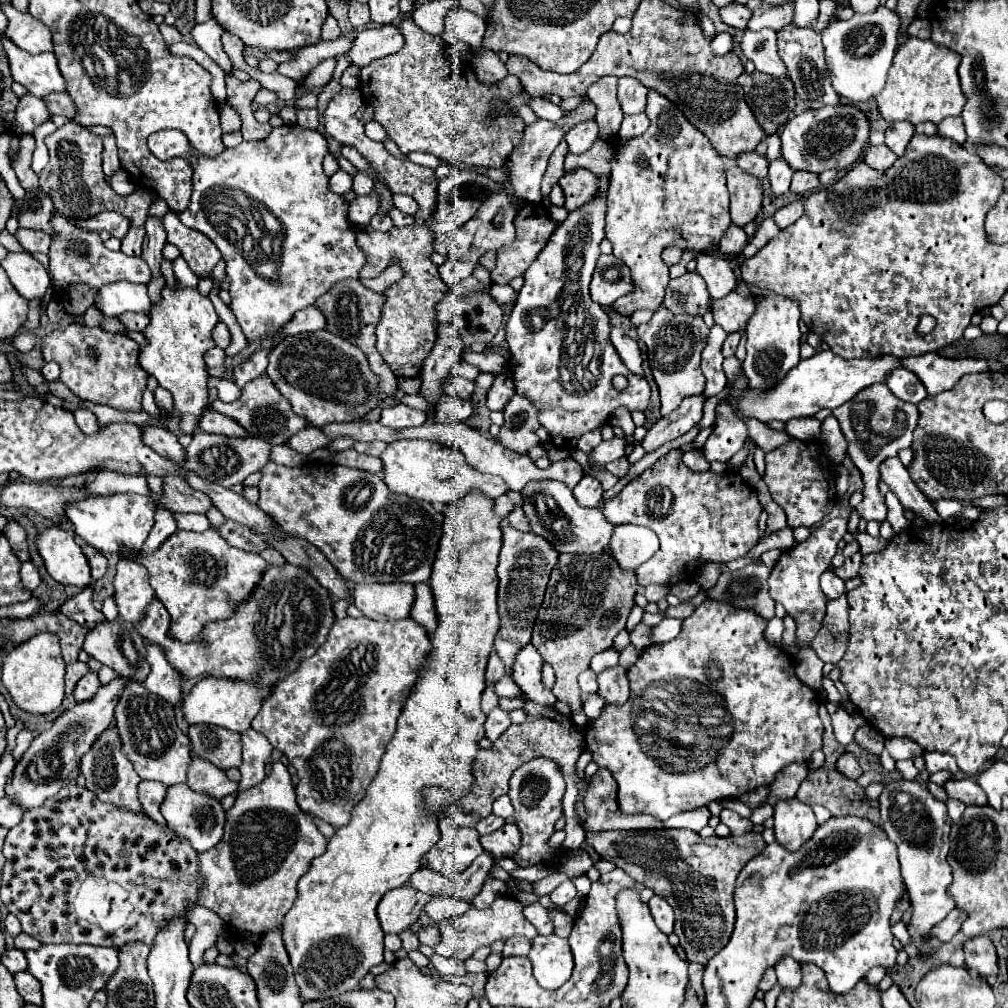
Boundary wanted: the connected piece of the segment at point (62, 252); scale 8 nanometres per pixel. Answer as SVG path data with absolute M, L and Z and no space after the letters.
M52 217L50 219L52 227L56 229L56 237L52 239L50 247L50 271L54 277L54 291L64 293L68 285L76 283L88 283L94 289L100 289L102 285L108 285L110 281L132 281L132 283L144 283L148 285L152 281L152 271L146 265L142 257L128 257L122 251L110 251L102 245L102 239L98 233L84 233L86 229L74 229L68 219L62 217Z

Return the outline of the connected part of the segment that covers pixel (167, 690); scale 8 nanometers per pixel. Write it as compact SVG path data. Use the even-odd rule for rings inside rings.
M146 641L146 661L150 663L150 673L144 681L144 687L160 697L166 697L166 701L174 705L182 693L182 679L178 677L176 669L172 669L172 665L166 661L162 645Z

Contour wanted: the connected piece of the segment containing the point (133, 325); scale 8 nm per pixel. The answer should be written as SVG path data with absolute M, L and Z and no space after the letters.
M124 313L124 315L118 315L118 319L122 321L122 325L134 331L142 331L148 325L148 315L144 313Z

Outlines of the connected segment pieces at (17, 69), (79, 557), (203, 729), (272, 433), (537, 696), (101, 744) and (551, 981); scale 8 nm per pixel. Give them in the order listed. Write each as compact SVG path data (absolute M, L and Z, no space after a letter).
M2 39L2 45L8 53L14 81L24 85L32 95L48 97L50 93L66 91L66 81L58 69L54 53L42 53L34 57L18 49L8 39Z
M48 527L38 533L36 549L44 559L48 575L64 587L86 587L92 583L88 561L76 543L74 531Z
M190 725L188 737L192 741L192 749L206 761L214 763L218 769L230 769L240 765L240 733L216 727L216 725Z
M260 375L258 379L250 381L244 389L242 389L242 397L234 403L224 403L218 397L212 401L212 409L232 417L234 421L238 421L248 433L254 433L258 437L262 437L264 441L270 441L270 445L280 445L286 443L292 435L296 435L298 431L302 431L308 423L304 417L296 415L292 411L292 405L288 399L282 397L282 393L274 387L274 383L270 381L268 375Z
M526 645L526 649L518 653L518 661L514 661L512 679L516 681L516 685L520 685L528 699L538 701L540 705L554 705L556 697L542 683L542 657L534 649L534 645Z
M110 725L106 731L102 731L96 741L92 743L90 751L80 761L80 773L86 779L86 787L96 793L100 801L110 801L114 805L122 805L124 809L134 809L134 813L142 811L142 805L138 801L138 773L134 771L130 759L122 753L122 741L118 737L118 729Z
M556 935L534 937L528 959L532 961L534 979L544 989L558 989L570 979L574 967L568 939L560 939Z

